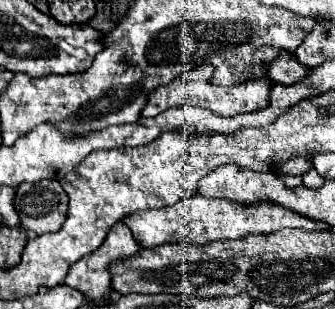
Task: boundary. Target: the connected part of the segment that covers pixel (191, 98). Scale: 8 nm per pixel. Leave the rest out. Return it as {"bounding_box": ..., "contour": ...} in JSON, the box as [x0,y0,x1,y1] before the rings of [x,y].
{"bounding_box":[140,66,270,118],"contour":[[[198,66],[198,68],[190,70],[190,72],[174,78],[170,84],[158,86],[156,90],[152,90],[148,94],[146,106],[142,108],[140,116],[142,118],[158,116],[160,112],[164,112],[168,108],[174,108],[174,106],[200,106],[200,108],[208,108],[210,112],[214,112],[218,116],[236,116],[236,114],[266,108],[268,92],[270,92],[270,80],[268,78],[248,80],[246,84],[240,84],[240,86],[234,86],[234,88],[222,88],[222,86],[210,84],[210,74],[212,74],[210,66]]]}

